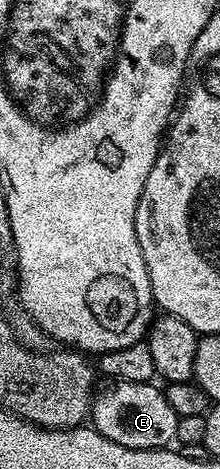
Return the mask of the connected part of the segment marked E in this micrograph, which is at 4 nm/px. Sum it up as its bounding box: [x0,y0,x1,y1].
[89,381,179,451]

